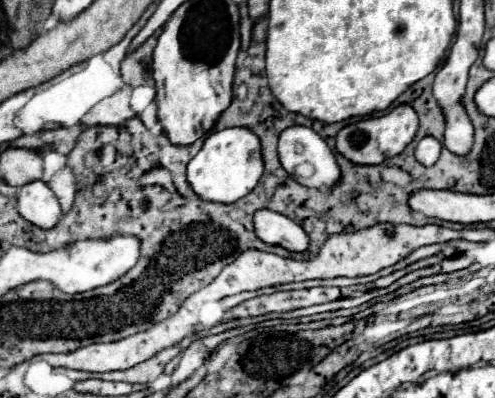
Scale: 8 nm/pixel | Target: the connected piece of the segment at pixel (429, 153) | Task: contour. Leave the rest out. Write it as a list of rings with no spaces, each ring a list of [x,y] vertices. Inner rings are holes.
[[[423,137],[419,143],[417,143],[417,149],[415,149],[415,159],[419,163],[423,163],[425,167],[431,167],[437,159],[439,159],[439,153],[441,153],[441,143],[433,137]]]

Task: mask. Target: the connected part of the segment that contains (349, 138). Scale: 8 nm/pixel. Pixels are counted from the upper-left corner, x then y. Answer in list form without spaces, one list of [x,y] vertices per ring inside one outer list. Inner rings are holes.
[[[403,103],[403,105],[397,105],[395,109],[391,109],[383,117],[369,117],[369,119],[345,125],[337,133],[337,151],[353,163],[379,165],[385,159],[399,155],[413,141],[417,127],[419,127],[419,117],[417,117],[415,109],[407,103]]]

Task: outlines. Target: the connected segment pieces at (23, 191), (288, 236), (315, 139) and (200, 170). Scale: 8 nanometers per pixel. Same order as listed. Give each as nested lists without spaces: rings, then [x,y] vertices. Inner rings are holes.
[[[43,181],[27,183],[17,193],[17,209],[21,217],[25,217],[29,223],[51,229],[59,221],[59,203],[53,191]]]
[[[261,209],[255,213],[253,223],[257,237],[269,245],[281,245],[289,251],[305,251],[309,245],[303,227],[277,211]]]
[[[289,127],[279,135],[279,159],[283,169],[301,185],[305,187],[313,187],[313,189],[333,189],[339,179],[341,179],[341,169],[335,161],[335,155],[331,153],[329,145],[309,127]],[[305,165],[305,175],[303,171],[299,171],[299,167]]]
[[[229,127],[223,131],[213,131],[201,151],[187,165],[187,181],[193,191],[215,203],[235,203],[245,197],[263,175],[263,155],[261,141],[247,127]]]

